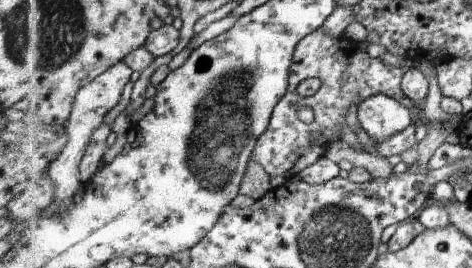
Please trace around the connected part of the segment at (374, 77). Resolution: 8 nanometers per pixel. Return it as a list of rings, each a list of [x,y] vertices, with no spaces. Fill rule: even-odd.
[[[322,29],[309,34],[296,47],[287,93],[276,105],[268,130],[260,136],[251,158],[262,164],[271,178],[300,175],[324,157],[334,142],[341,140],[344,118],[352,104],[358,105],[380,92],[388,93],[388,96],[408,106],[412,116],[421,121],[421,105],[408,97],[401,86],[405,71],[404,68],[384,64],[379,57],[368,56],[361,43],[344,35],[330,36]],[[312,77],[322,80],[321,87],[309,97],[300,96],[300,82]],[[304,107],[310,107],[314,112],[314,120],[309,124],[298,118],[298,110]]]

